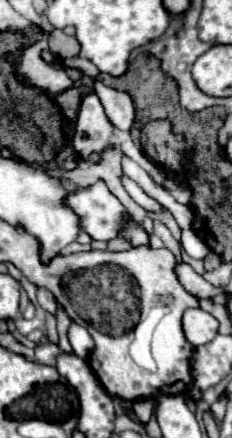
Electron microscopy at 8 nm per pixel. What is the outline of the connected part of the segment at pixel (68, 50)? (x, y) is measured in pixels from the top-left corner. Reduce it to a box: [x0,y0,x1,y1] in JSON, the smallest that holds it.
[49,29,79,59]

